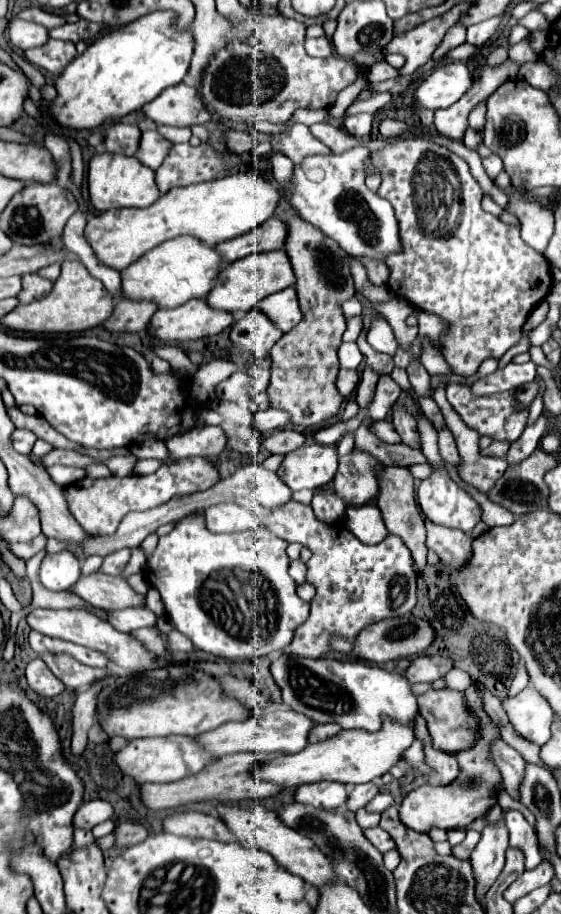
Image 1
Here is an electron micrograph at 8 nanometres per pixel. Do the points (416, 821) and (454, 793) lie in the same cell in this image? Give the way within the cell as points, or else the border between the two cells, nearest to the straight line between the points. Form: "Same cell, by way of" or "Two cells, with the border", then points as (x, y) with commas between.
Same cell, by way of (431, 806)

